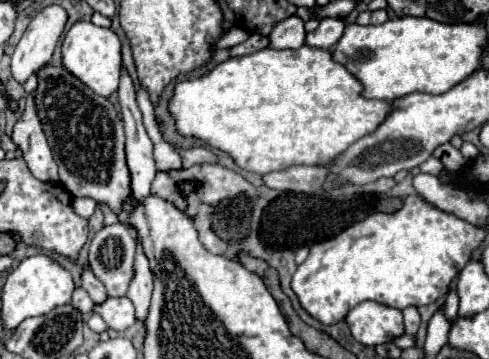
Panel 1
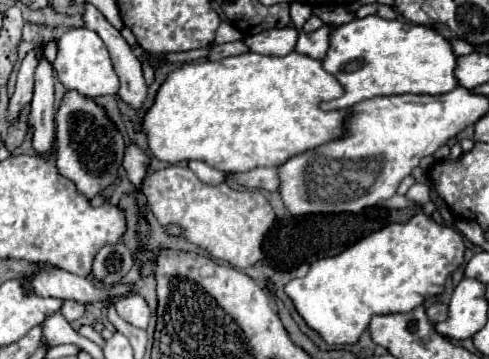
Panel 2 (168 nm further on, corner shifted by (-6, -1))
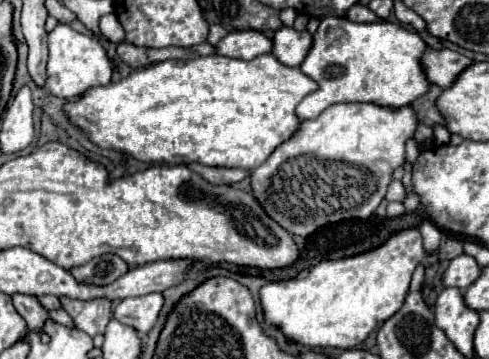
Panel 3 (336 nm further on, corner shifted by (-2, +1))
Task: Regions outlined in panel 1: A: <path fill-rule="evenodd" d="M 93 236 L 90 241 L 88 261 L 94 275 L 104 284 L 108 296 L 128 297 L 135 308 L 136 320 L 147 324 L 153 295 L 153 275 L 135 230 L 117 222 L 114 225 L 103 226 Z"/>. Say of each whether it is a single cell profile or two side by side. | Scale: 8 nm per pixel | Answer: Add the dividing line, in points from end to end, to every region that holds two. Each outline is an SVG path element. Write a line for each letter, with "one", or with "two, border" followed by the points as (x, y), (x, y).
A: two, border (138, 239), (136, 241), (133, 277), (125, 296)

